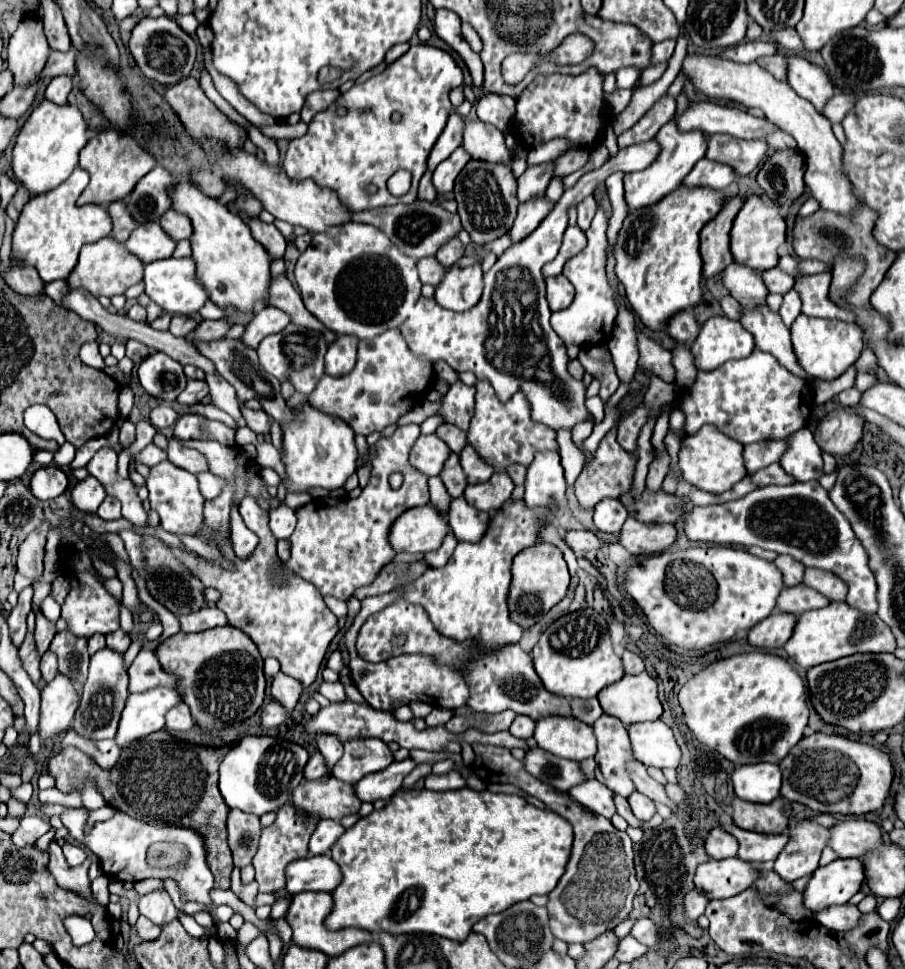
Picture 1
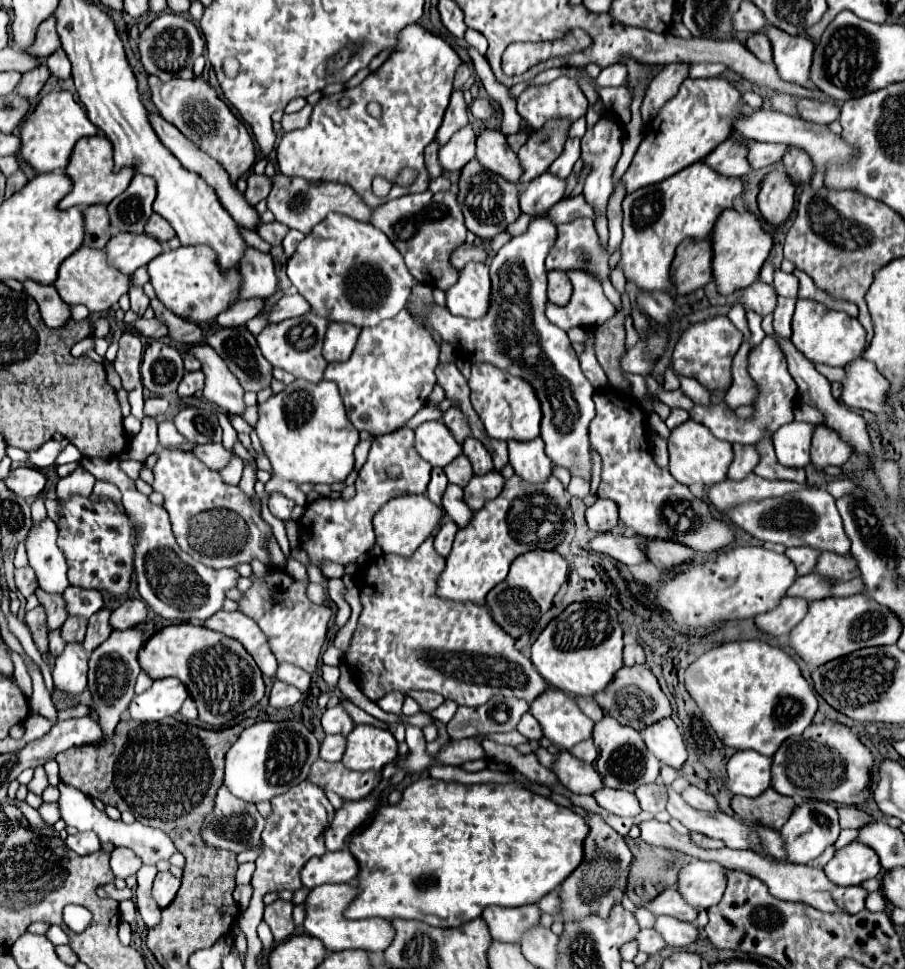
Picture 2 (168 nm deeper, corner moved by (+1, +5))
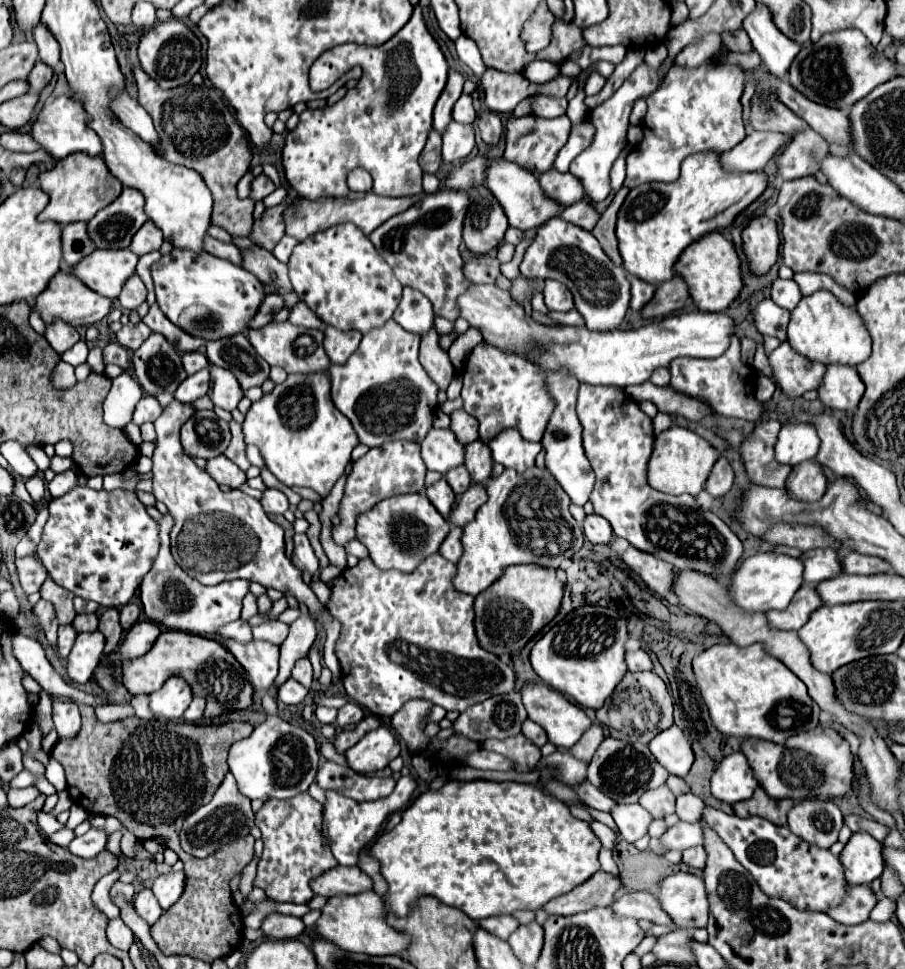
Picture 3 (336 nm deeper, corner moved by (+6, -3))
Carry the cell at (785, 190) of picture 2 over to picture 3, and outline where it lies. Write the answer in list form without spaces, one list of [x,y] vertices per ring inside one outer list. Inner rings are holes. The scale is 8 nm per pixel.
[[[767,215],[751,219],[751,223],[743,229],[743,251],[749,259],[749,267],[753,273],[763,275],[771,269],[779,255],[779,227],[775,219]]]

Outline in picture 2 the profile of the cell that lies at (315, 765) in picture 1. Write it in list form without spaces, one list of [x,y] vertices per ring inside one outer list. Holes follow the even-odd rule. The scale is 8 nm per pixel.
[[[326,735],[320,747],[320,759],[324,761],[340,761],[346,749],[346,737],[342,735]]]

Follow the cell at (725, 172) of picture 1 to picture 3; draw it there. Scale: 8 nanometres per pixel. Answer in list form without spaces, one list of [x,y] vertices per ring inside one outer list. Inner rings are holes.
[[[751,131],[731,151],[721,153],[721,165],[727,173],[751,173],[761,171],[767,161],[791,139],[791,135]]]

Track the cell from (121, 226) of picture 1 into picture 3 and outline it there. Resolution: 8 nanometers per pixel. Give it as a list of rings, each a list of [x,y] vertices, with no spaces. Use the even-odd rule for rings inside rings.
[[[69,223],[63,227],[63,253],[65,253],[65,263],[69,267],[77,265],[83,257],[91,255],[97,247],[89,239],[87,233],[87,223]]]

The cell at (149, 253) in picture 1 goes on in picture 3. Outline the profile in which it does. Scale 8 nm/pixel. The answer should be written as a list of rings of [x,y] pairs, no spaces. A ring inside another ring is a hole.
[[[97,249],[81,265],[71,267],[93,291],[117,299],[125,281],[135,273],[137,255],[131,249]]]

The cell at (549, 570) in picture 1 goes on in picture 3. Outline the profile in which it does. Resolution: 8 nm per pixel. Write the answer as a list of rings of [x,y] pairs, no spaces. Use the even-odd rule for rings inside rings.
[[[513,565],[505,569],[505,577],[501,577],[497,585],[485,589],[481,597],[475,597],[475,631],[479,645],[495,655],[517,655],[525,647],[525,643],[557,615],[561,597],[563,597],[563,583],[557,579],[555,569],[539,565]]]

